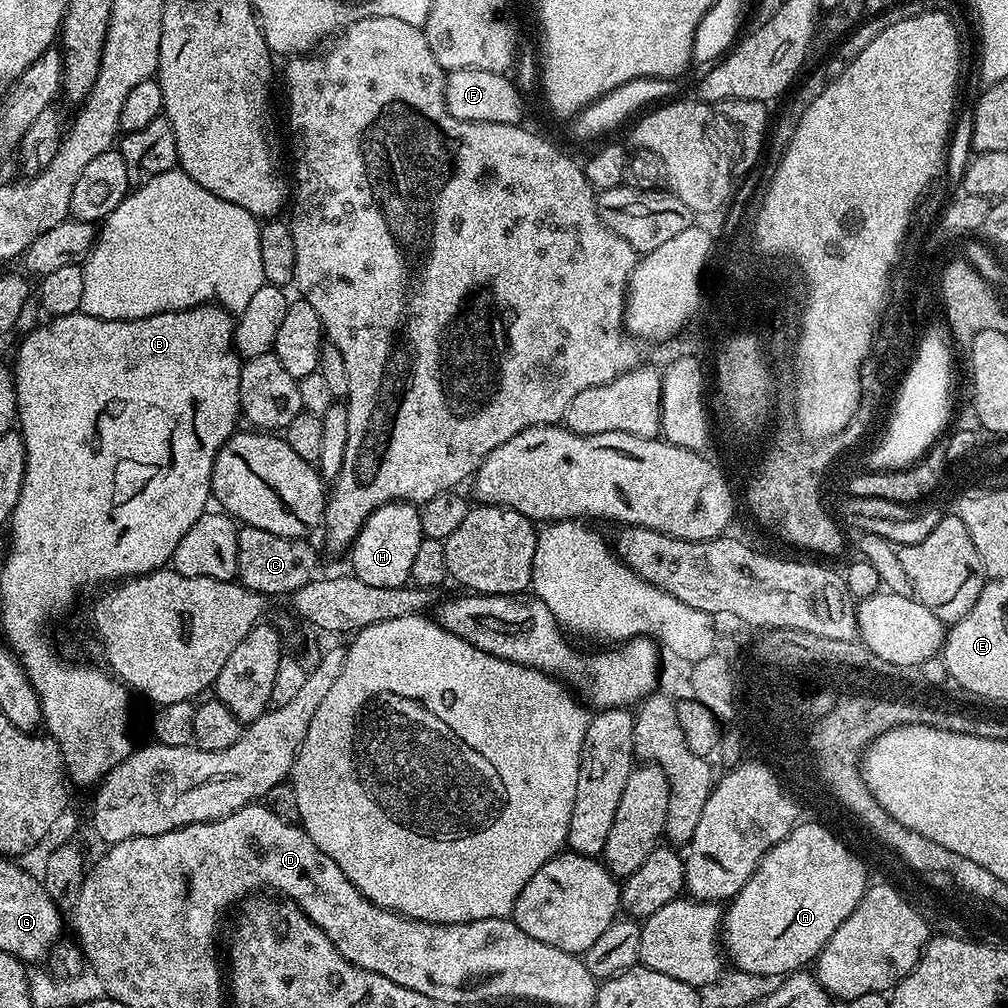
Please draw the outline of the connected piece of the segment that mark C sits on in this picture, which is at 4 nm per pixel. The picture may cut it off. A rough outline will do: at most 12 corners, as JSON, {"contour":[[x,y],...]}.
{"contour":[[239,529],[239,583],[284,596],[317,575],[304,538]]}

